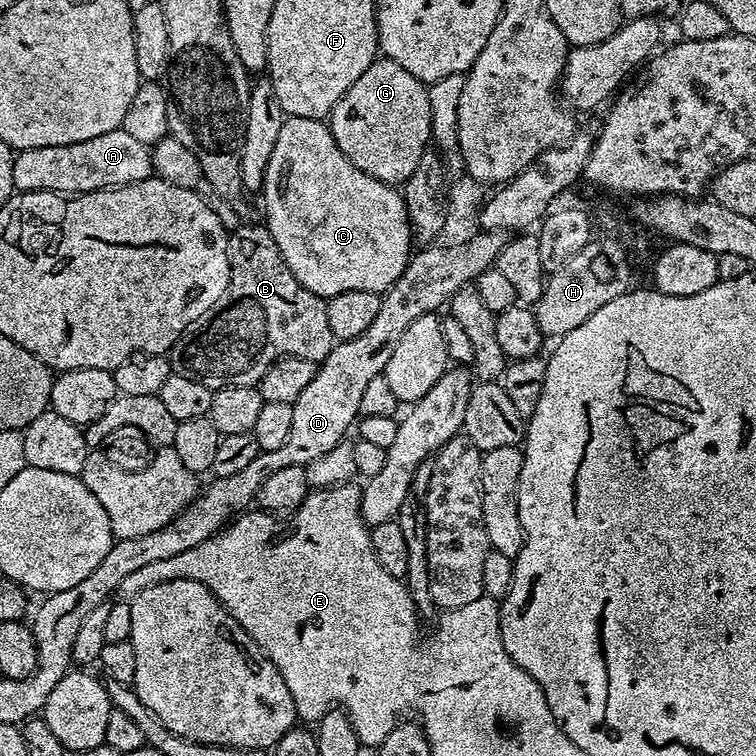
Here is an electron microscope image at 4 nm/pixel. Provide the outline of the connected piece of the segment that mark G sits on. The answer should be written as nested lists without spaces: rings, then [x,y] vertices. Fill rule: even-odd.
[[[378,58],[362,78],[342,94],[330,117],[330,138],[358,170],[383,184],[403,185],[414,174],[432,138],[428,85],[402,70],[398,62]]]

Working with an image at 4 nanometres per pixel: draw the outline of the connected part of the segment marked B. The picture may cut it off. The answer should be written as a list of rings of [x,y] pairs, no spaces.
[[[263,223],[228,232],[228,295],[203,320],[192,325],[167,353],[172,375],[212,389],[255,388],[275,360],[293,356],[319,365],[334,347],[328,305],[301,288],[281,258]]]

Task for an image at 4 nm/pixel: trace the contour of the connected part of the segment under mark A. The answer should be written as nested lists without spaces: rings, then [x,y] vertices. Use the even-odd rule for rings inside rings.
[[[123,126],[110,130],[110,134],[98,134],[86,142],[74,142],[70,146],[46,146],[14,155],[14,186],[16,192],[54,192],[57,194],[79,194],[100,192],[103,188],[121,188],[149,179],[153,175],[152,153],[149,145],[137,142],[126,134]]]

